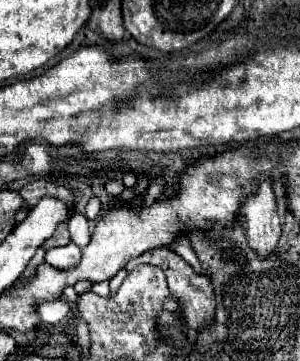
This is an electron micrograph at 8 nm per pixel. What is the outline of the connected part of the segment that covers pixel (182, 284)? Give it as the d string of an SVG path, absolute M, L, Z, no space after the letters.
M153 248L153 250L147 250L145 254L141 254L139 258L133 258L123 270L117 272L117 276L113 276L113 278L109 280L109 288L111 288L109 296L115 296L117 290L119 290L119 286L121 286L121 280L123 280L135 266L145 264L145 262L147 262L147 264L153 264L153 266L159 266L159 268L165 272L167 282L169 282L169 290L171 290L171 294L175 296L177 304L181 306L183 318L185 318L185 322L187 322L189 328L199 330L199 328L203 328L203 326L207 326L207 324L211 322L211 318L213 318L213 308L215 308L215 306L213 306L211 280L205 278L205 276L201 276L201 274L197 274L197 272L191 268L191 264L187 264L181 256L177 256L177 254L175 254L173 250L169 250L169 248Z

